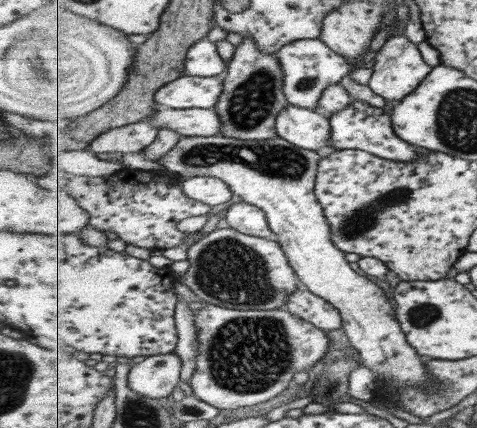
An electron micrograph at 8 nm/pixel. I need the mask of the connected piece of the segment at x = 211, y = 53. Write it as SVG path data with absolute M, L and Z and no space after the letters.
M207 40L191 46L187 56L187 72L191 76L215 77L228 70L228 63L219 55L217 43Z

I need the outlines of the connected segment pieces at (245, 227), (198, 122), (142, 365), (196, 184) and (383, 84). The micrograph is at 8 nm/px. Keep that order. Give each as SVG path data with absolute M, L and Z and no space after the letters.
M243 200L228 208L226 220L231 228L239 232L263 238L274 237L266 212L257 205L249 204Z
M162 109L150 123L159 129L175 130L182 137L218 136L223 131L221 116L215 109Z
M176 353L139 359L132 366L127 383L142 396L168 401L182 380L183 363Z
M195 176L182 181L183 194L211 206L229 202L235 193L223 182L214 177Z
M396 33L395 36L391 36L387 40L387 44L375 54L373 74L368 84L375 93L384 96L388 101L393 100L399 103L433 72L434 66L427 63L425 58L423 58L418 44L413 44L404 34Z

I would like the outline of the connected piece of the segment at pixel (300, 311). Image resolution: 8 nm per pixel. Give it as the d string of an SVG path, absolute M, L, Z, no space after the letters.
M304 286L293 292L284 308L324 331L337 330L343 326L343 315L339 308Z

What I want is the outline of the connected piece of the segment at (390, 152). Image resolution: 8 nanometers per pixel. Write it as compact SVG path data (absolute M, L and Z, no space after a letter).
M353 100L352 104L342 112L337 112L329 120L332 127L330 144L335 150L357 149L399 162L415 162L421 156L421 152L415 146L404 142L395 134L391 116L385 115L382 108L371 107L363 101Z

